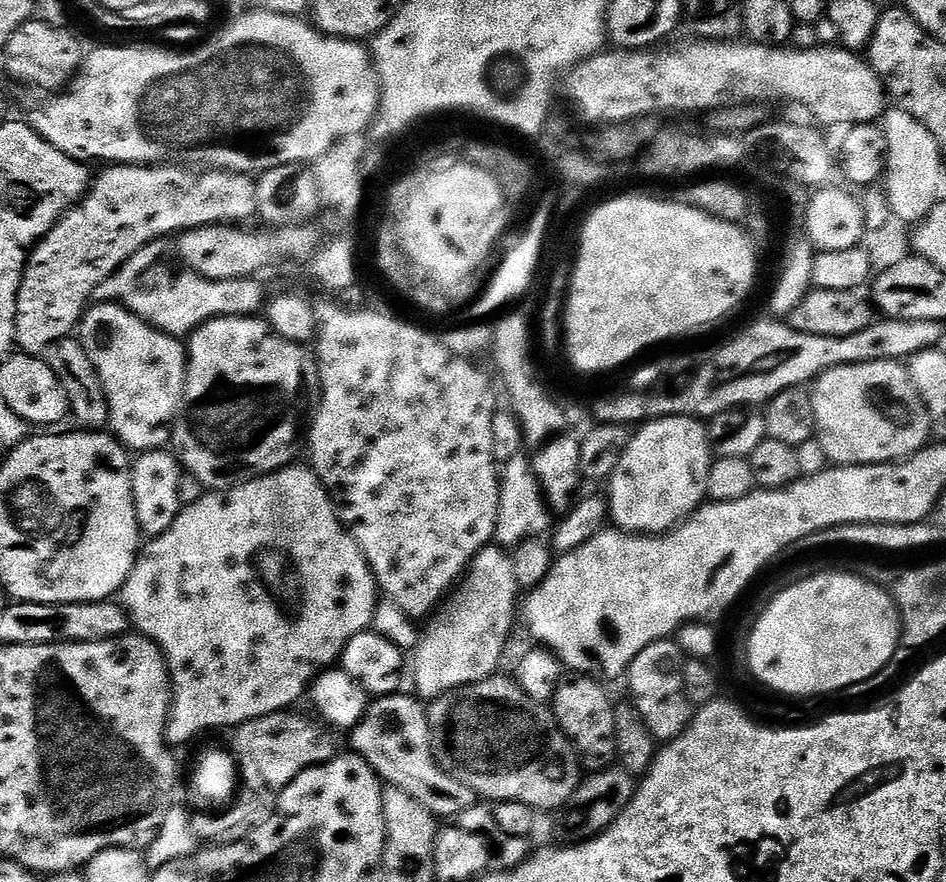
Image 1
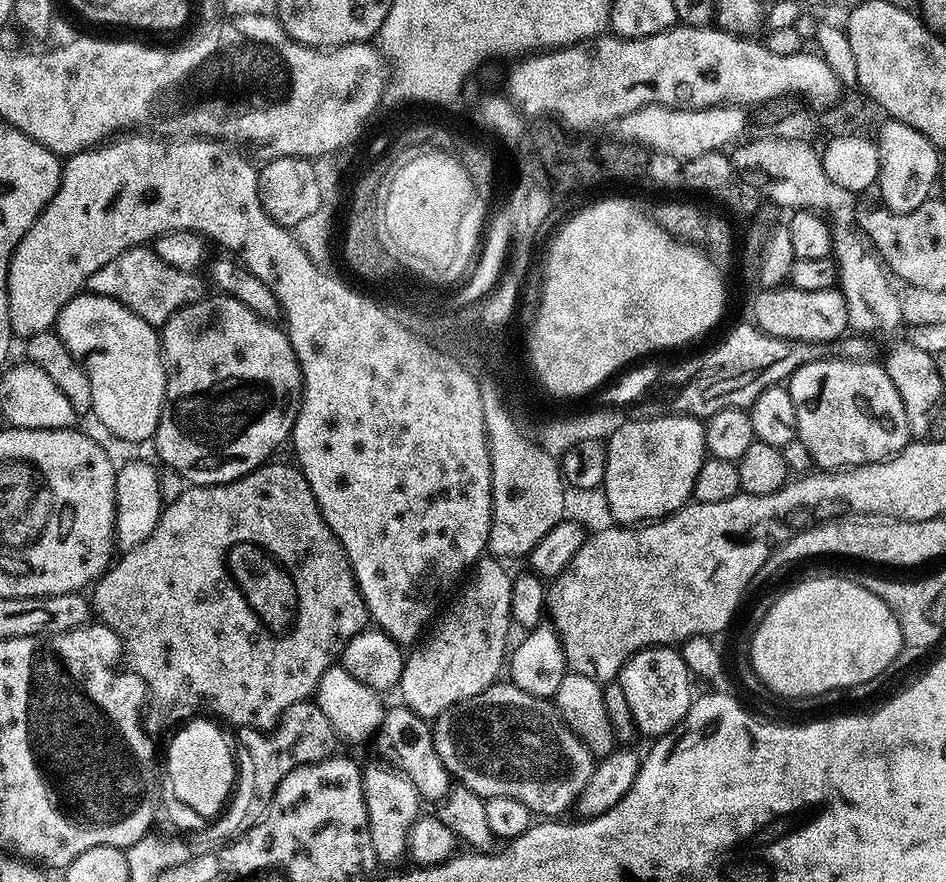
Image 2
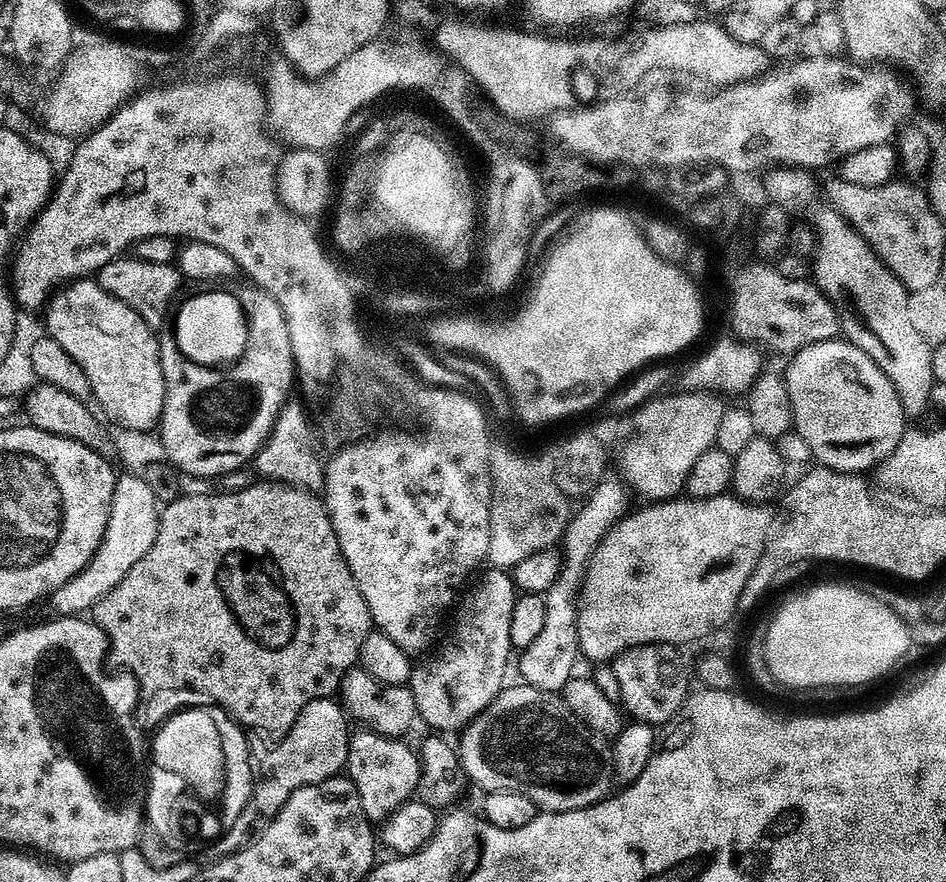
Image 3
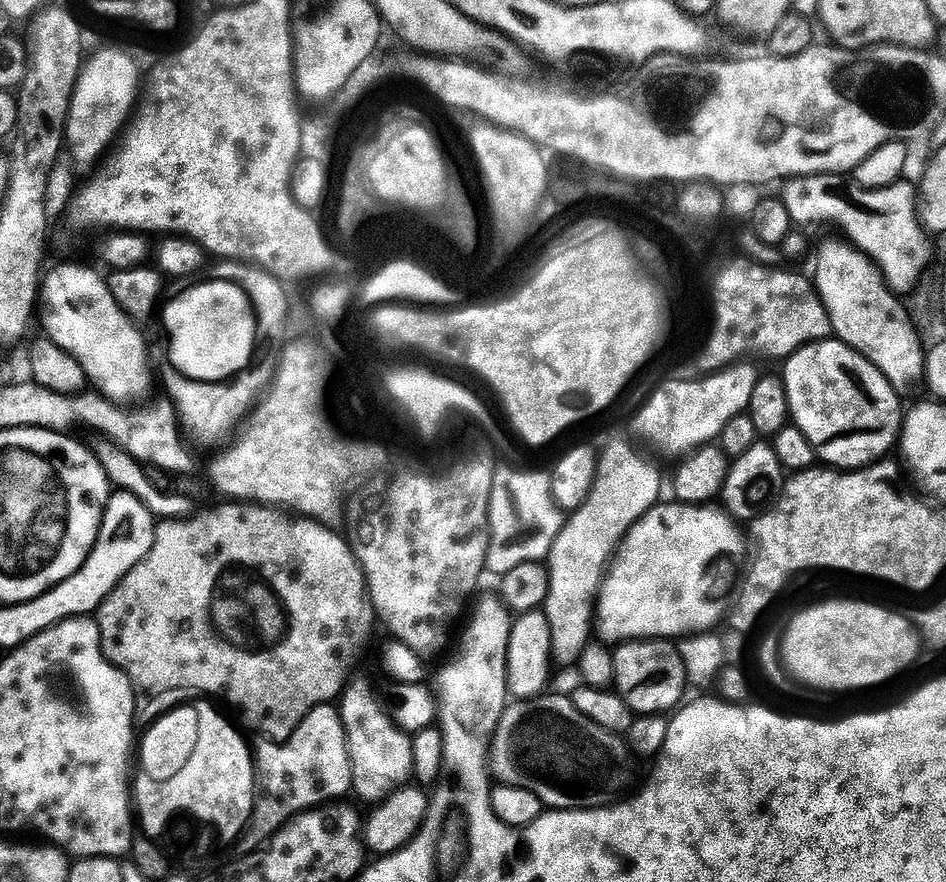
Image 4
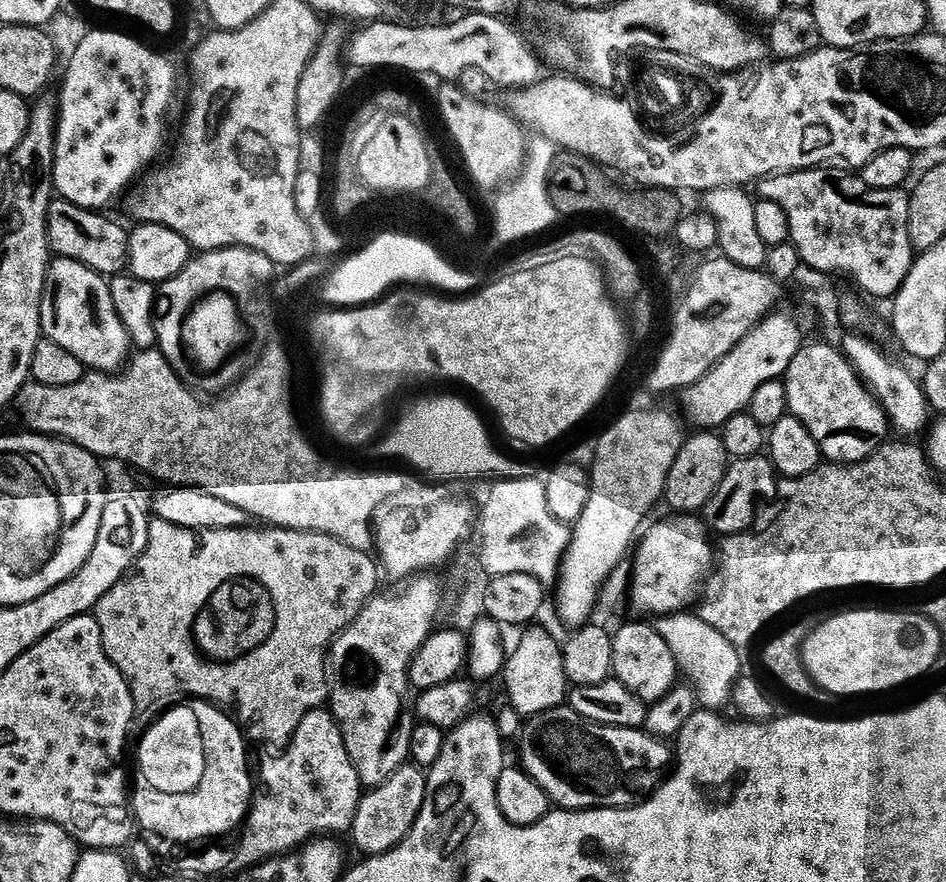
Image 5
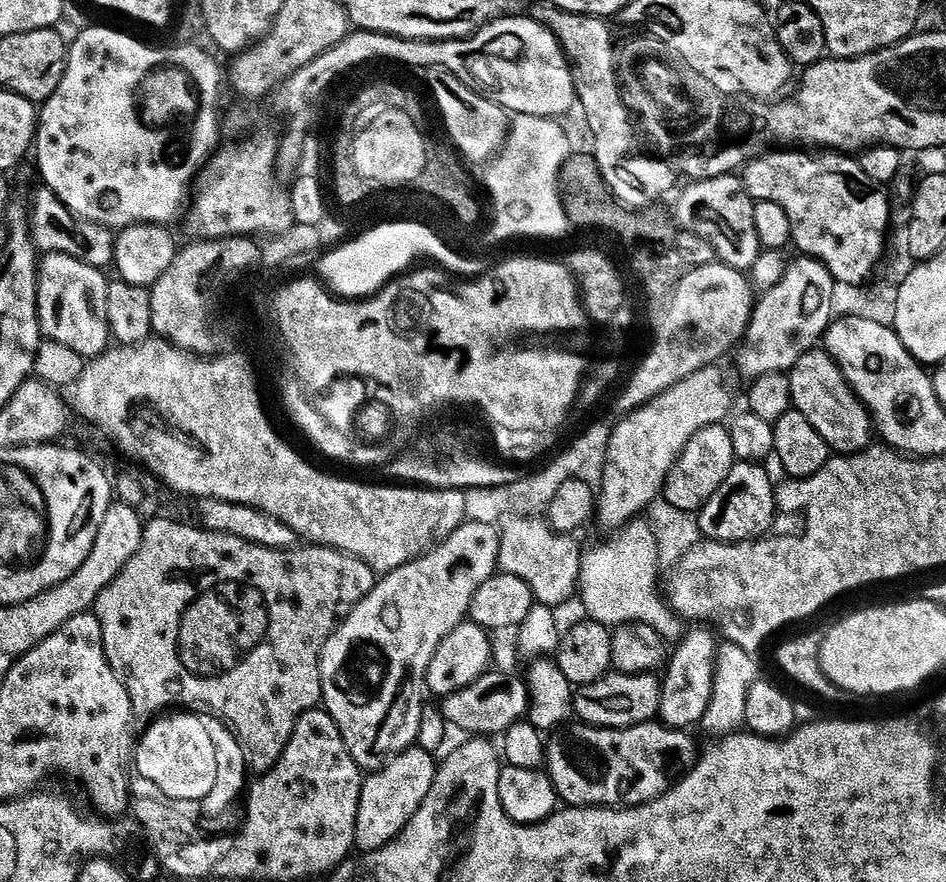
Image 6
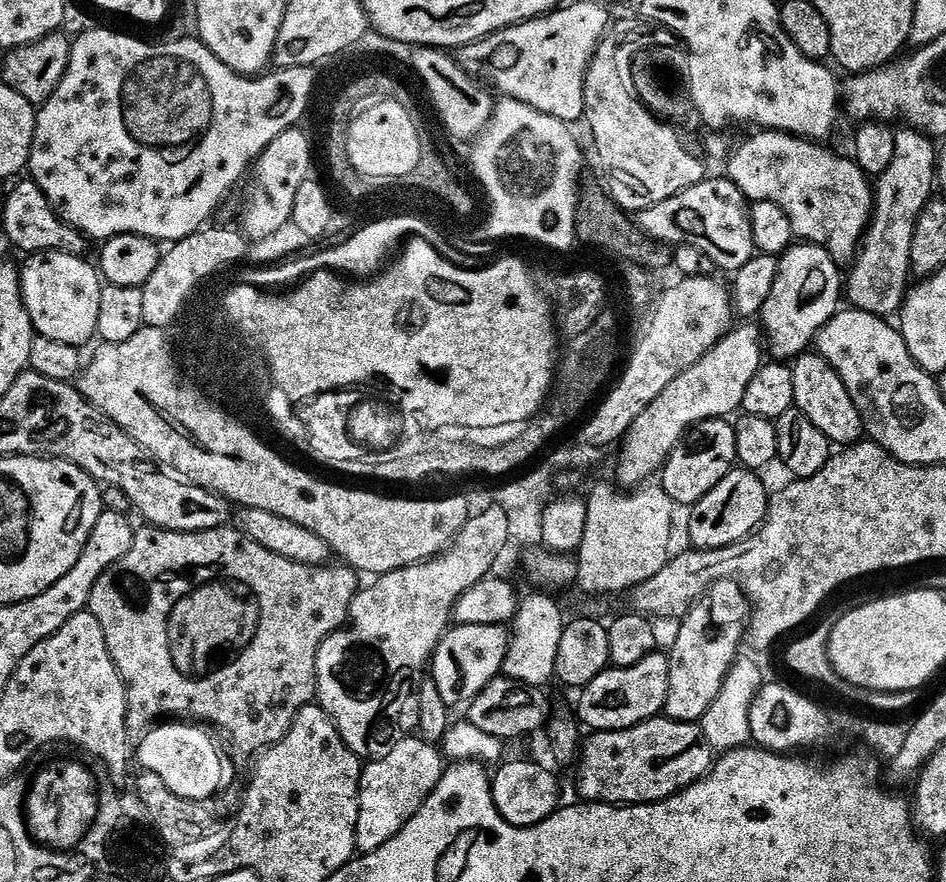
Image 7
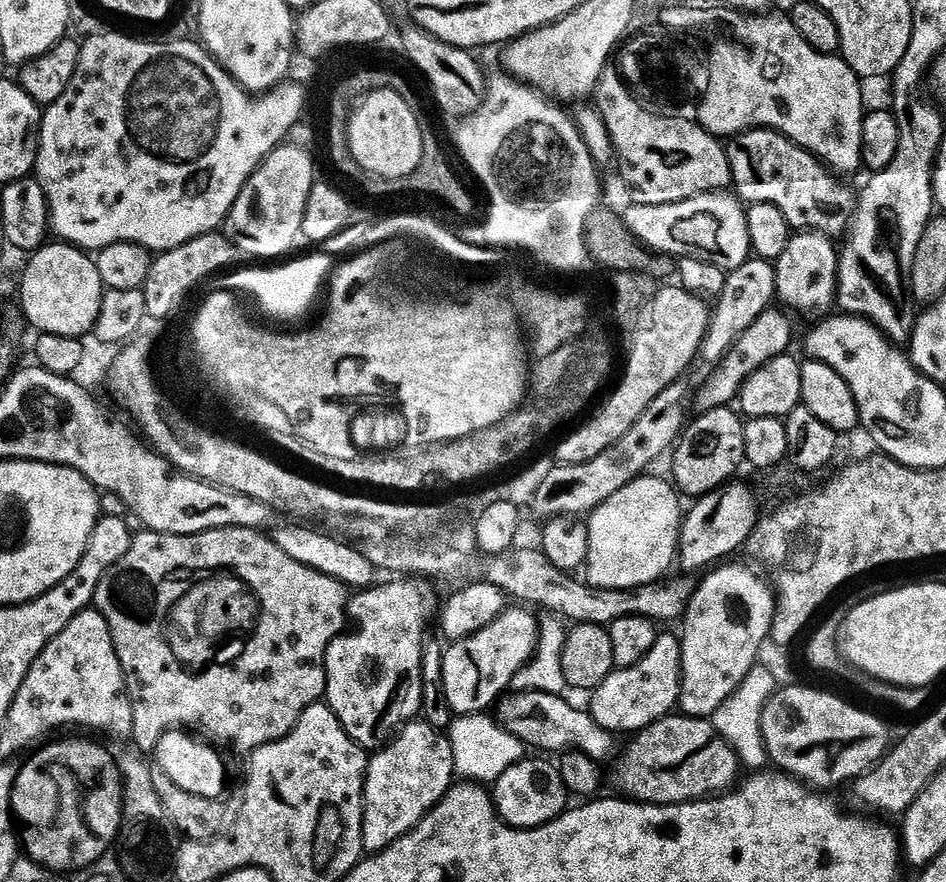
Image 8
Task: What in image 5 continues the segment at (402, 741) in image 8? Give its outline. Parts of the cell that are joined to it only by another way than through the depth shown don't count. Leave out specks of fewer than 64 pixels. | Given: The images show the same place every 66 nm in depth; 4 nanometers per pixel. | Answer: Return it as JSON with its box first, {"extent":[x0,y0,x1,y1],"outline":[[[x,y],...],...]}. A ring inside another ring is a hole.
{"extent":[350,762,428,857],"outline":[[[409,762],[399,768],[386,782],[376,788],[369,788],[361,795],[360,805],[352,823],[350,839],[365,857],[380,856],[391,848],[396,848],[408,837],[408,831],[414,826],[426,798],[428,777],[423,767]]]}

